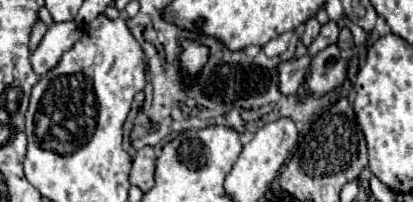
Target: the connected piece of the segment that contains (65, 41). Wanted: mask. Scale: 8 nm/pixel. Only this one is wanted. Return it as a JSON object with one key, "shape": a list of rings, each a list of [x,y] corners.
{"shape":[[[74,21],[52,25],[44,35],[40,47],[30,57],[34,73],[46,75],[50,69],[54,69],[60,63],[64,51],[68,51],[76,41],[78,41],[78,25]]]}

